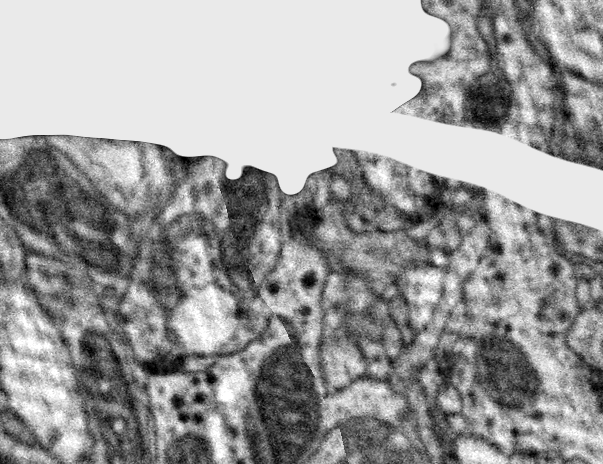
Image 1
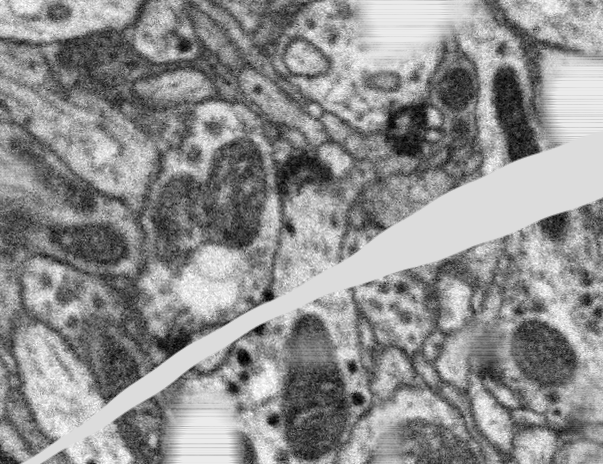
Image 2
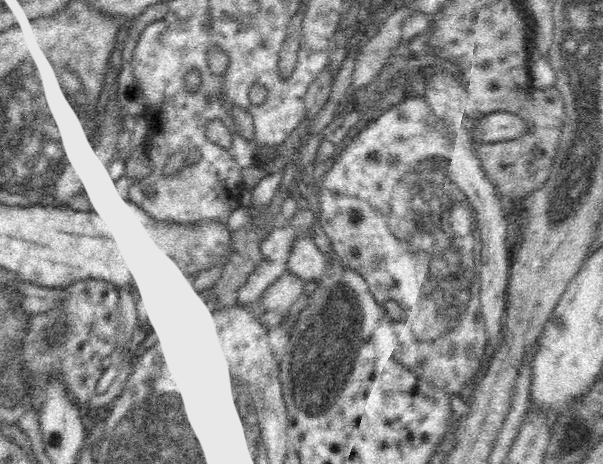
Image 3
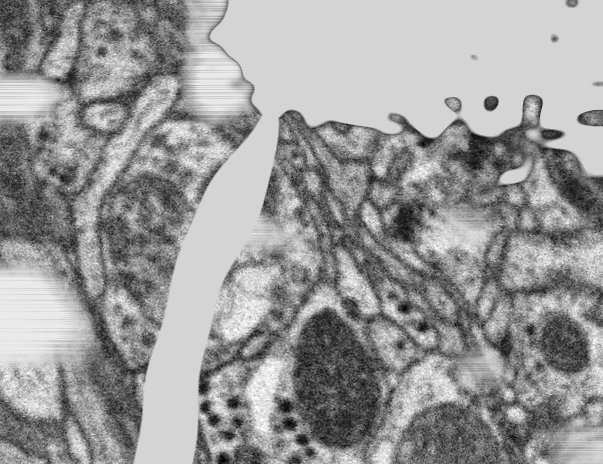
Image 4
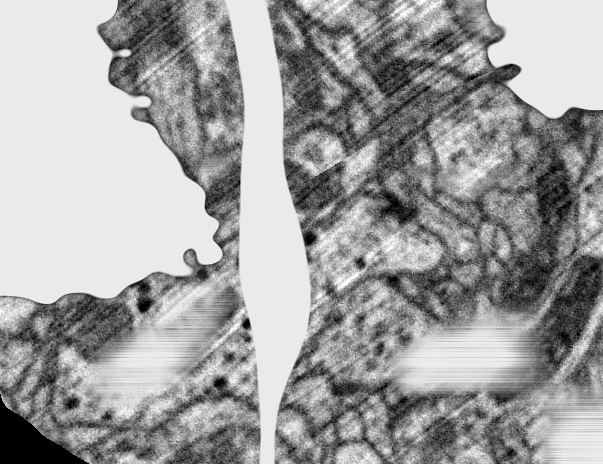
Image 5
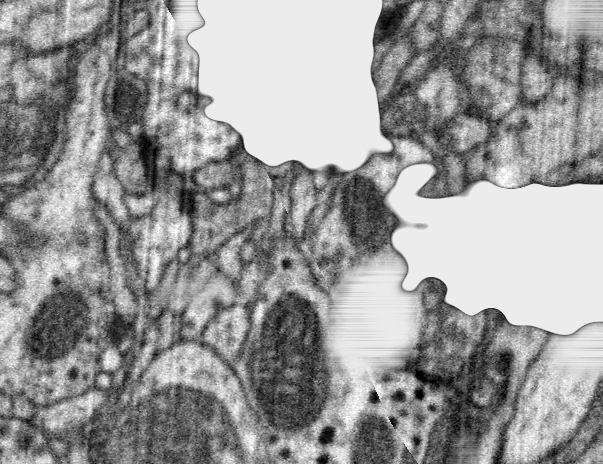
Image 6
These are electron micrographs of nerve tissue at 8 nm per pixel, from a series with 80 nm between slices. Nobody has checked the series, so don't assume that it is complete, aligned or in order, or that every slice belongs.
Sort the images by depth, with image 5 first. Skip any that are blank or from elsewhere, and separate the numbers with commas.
5, 2, 1, 6, 4, 3

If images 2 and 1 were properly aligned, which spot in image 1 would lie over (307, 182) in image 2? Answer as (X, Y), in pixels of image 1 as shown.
(311, 222)

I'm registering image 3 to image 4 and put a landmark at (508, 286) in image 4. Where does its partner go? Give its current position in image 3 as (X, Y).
(116, 270)

